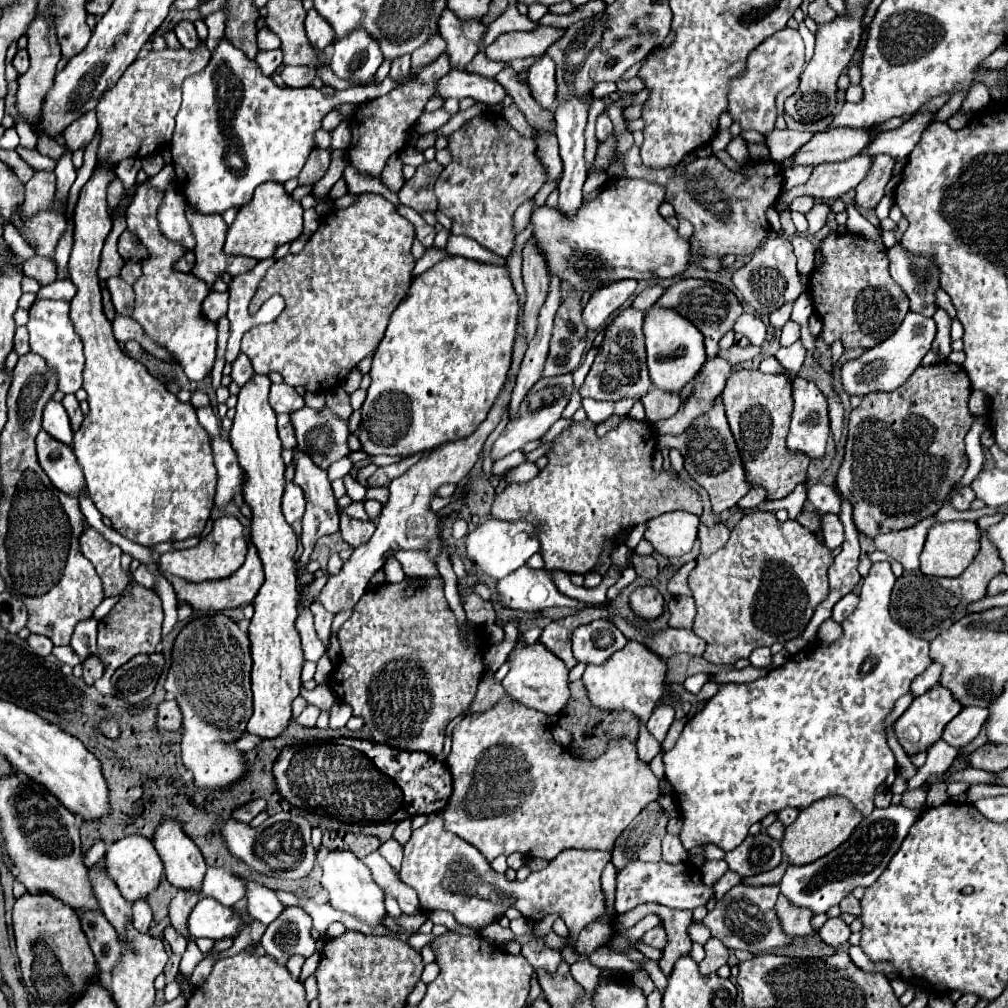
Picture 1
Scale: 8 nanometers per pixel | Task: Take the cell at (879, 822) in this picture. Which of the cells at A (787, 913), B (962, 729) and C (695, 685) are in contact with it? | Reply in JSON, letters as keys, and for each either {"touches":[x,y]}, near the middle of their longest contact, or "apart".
{"A":{"touches":[795,905]},"B":"apart","C":"apart"}

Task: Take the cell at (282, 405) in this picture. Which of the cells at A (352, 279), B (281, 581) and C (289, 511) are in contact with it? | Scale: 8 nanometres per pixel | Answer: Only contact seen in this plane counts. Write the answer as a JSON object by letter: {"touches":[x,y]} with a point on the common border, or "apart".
{"A":{"touches":[289,385]},"B":{"touches":[269,401]},"C":"apart"}

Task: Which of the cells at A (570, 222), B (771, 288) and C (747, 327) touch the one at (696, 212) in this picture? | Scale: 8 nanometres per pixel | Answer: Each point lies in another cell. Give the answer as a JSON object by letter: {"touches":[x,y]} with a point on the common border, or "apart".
{"A":{"touches":[652,183]},"B":{"touches":[760,244]},"C":"apart"}

